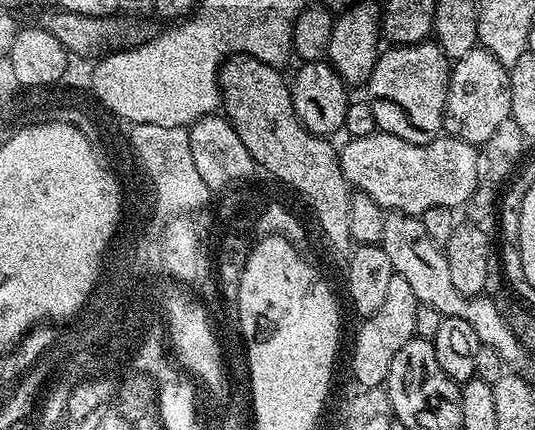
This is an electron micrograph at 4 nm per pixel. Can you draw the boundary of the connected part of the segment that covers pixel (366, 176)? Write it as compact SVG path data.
M380 130L371 136L346 141L339 148L342 174L345 178L353 178L352 187L375 198L383 210L416 217L432 208L457 210L460 204L469 204L478 191L481 168L483 172L478 145L456 140L448 134L429 144L416 144L403 142L403 138L395 138Z

